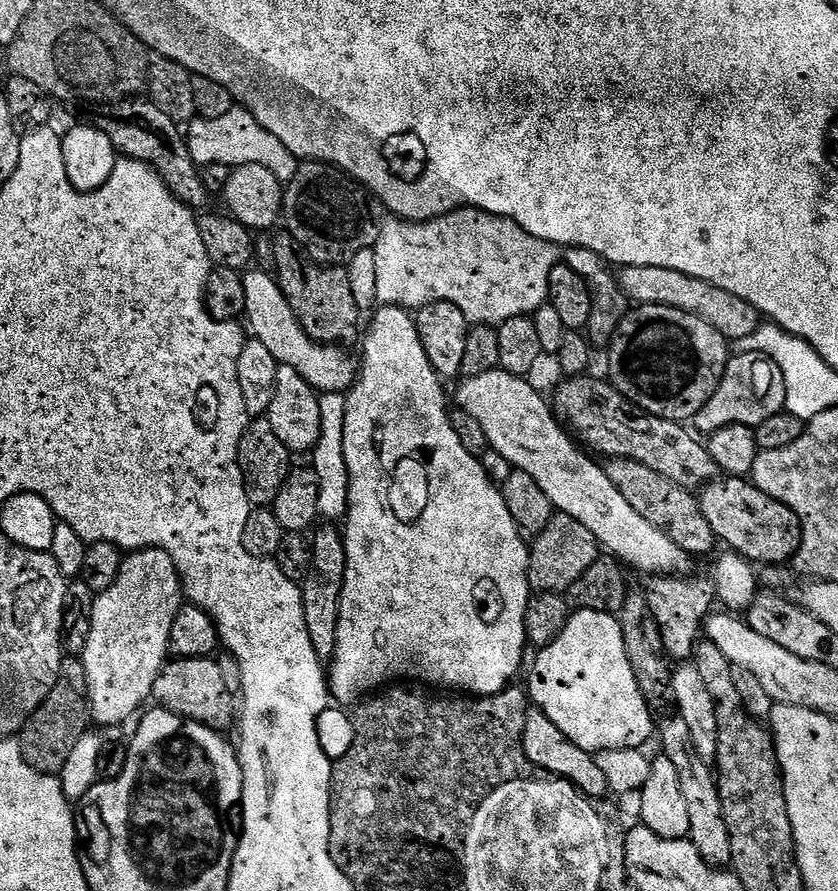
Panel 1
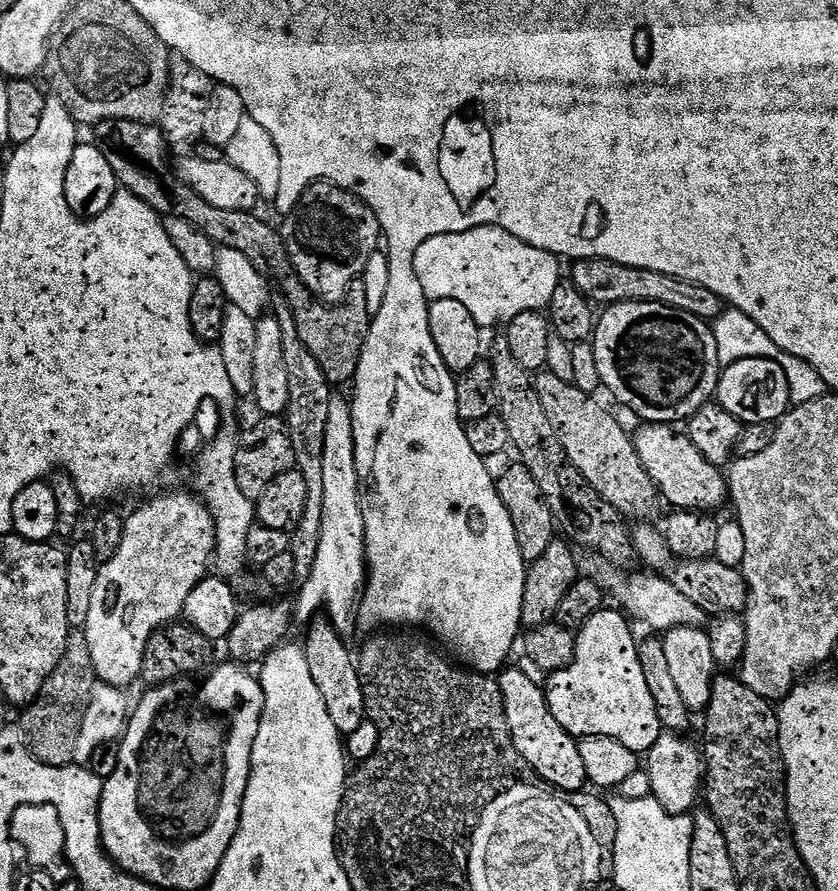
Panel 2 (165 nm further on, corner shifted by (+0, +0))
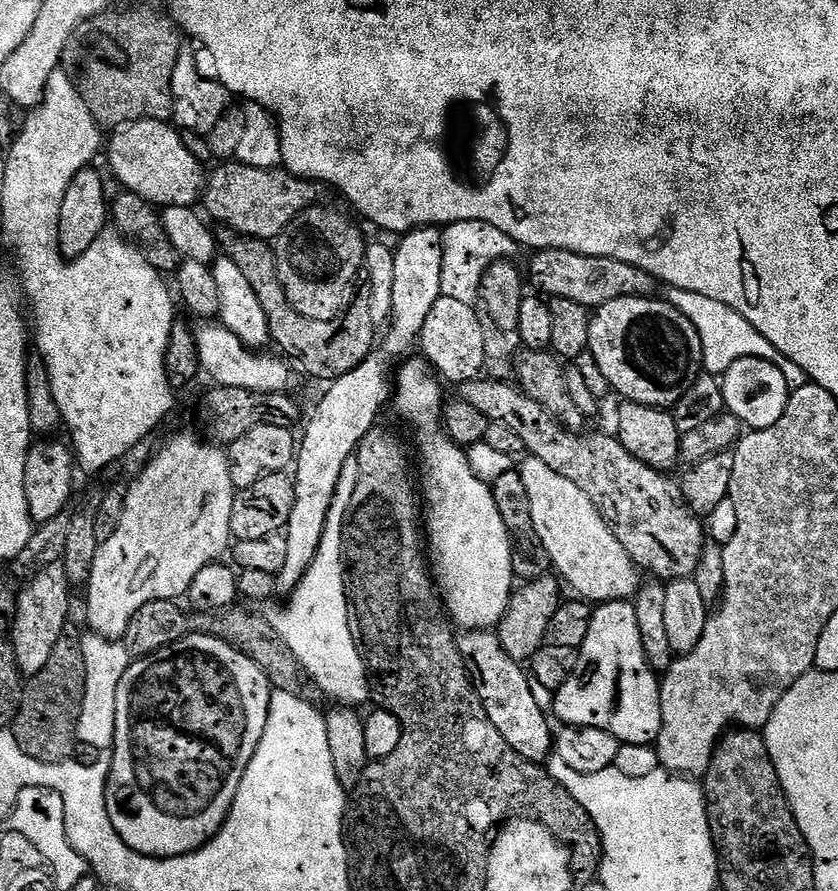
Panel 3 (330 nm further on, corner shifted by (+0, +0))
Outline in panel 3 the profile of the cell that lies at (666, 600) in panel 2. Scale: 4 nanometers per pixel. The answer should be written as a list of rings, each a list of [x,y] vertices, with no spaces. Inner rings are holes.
[[[531,458],[524,461],[518,471],[530,497],[530,516],[542,538],[542,546],[546,546],[550,554],[555,575],[567,587],[569,584],[579,599],[593,605],[608,604],[611,600],[631,601],[640,591],[641,569],[636,567],[630,554],[626,554],[626,546],[614,538],[614,530],[610,530],[606,518],[602,518],[598,506],[594,506],[570,478],[562,478],[558,470],[550,470],[546,462]]]

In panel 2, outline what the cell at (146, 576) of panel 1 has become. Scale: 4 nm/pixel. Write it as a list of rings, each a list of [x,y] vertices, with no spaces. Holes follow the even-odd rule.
[[[188,490],[156,496],[125,519],[122,546],[118,546],[118,554],[114,554],[110,562],[100,566],[90,602],[90,618],[86,618],[82,629],[99,683],[127,689],[128,684],[140,680],[146,642],[150,642],[152,635],[164,625],[181,619],[190,590],[194,590],[209,571],[215,546],[216,527],[208,507]]]

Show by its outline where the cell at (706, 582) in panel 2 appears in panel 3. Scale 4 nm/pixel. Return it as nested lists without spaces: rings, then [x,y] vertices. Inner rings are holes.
[[[491,378],[471,380],[459,385],[458,396],[481,411],[489,422],[514,430],[525,442],[527,455],[531,459],[546,462],[550,470],[558,470],[562,478],[570,478],[570,482],[574,482],[574,486],[578,486],[578,490],[582,490],[582,494],[586,494],[586,498],[598,506],[602,518],[606,518],[610,530],[614,530],[614,538],[626,546],[626,554],[630,554],[637,568],[645,573],[652,572],[648,574],[661,582],[695,577],[704,553],[706,524],[697,513],[690,511],[679,483],[675,479],[671,480],[673,477],[669,473],[654,470],[646,466],[646,462],[638,462],[638,458],[634,458],[634,454],[630,454],[630,450],[626,450],[626,446],[622,446],[615,435],[584,436],[580,432],[570,431],[515,383]]]

